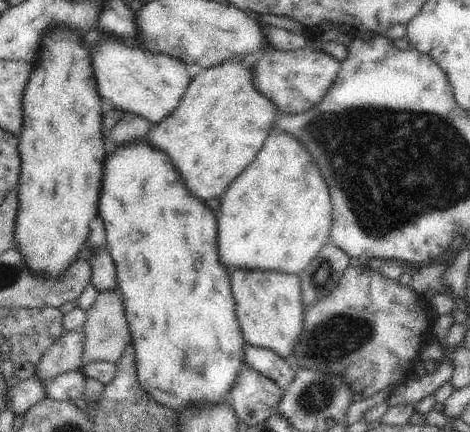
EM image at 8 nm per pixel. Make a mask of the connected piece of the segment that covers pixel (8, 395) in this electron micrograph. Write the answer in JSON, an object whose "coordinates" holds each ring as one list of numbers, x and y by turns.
{"coordinates":[[32,375,30,378,17,380,5,392,5,407,11,410,15,416,23,414,47,396,47,386]]}

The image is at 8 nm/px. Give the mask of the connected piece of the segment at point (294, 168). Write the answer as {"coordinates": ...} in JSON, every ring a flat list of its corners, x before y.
{"coordinates":[[272,132,264,141,262,148,258,151,255,159,245,168,242,176,228,188,228,192,222,196,222,208,218,212,218,246,220,246,220,262,230,268,247,268,248,271,278,271,291,275,299,275,302,270,310,264,318,252,327,245,331,226,331,196,326,186,326,180,322,178,321,170,314,164,310,152,306,150,305,144,298,142,298,138,289,132]]}

